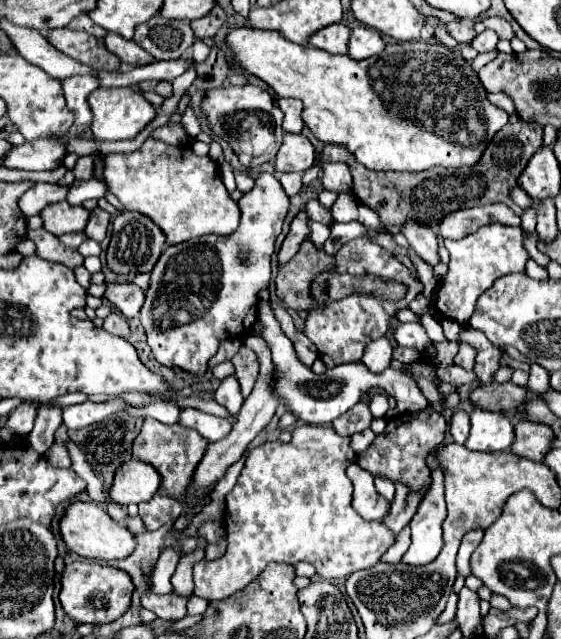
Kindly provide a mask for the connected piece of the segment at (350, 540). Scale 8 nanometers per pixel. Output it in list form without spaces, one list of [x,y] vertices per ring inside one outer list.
[[[302,424],[298,428],[292,430],[292,440],[290,442],[264,442],[262,446],[256,446],[248,452],[248,458],[246,458],[246,466],[244,470],[240,472],[238,476],[238,482],[236,486],[230,490],[230,494],[226,494],[226,516],[224,516],[224,522],[226,522],[226,534],[228,534],[228,550],[222,558],[218,560],[200,560],[194,564],[194,584],[196,584],[196,590],[194,594],[200,596],[200,598],[206,598],[206,600],[224,600],[228,596],[232,596],[234,592],[238,590],[244,590],[264,568],[268,562],[286,562],[286,564],[298,564],[298,562],[310,562],[316,572],[326,578],[326,580],[336,580],[336,578],[348,578],[352,572],[358,572],[358,570],[364,570],[364,568],[370,568],[374,564],[380,562],[382,554],[394,544],[396,536],[394,532],[390,532],[384,524],[380,522],[364,522],[358,512],[352,508],[352,482],[350,478],[346,476],[346,468],[350,464],[356,464],[356,452],[352,450],[350,446],[350,438],[344,438],[344,436],[338,436],[336,430],[332,426],[310,426],[310,424]]]

